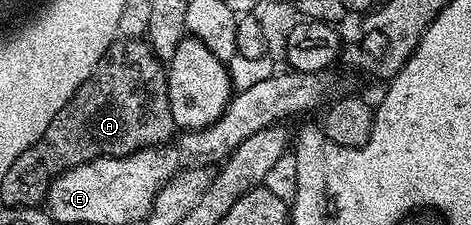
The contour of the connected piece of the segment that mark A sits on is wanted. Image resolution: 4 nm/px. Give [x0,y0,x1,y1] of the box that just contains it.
[16,39,177,206]

